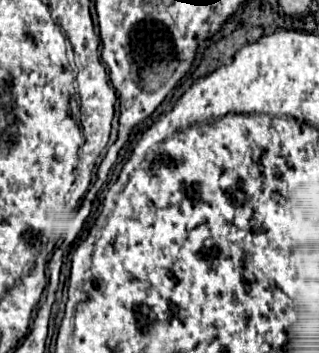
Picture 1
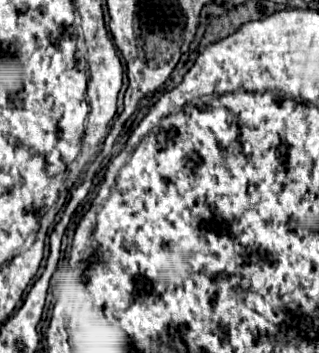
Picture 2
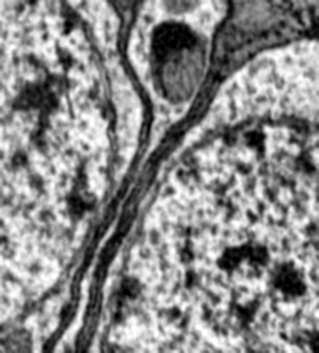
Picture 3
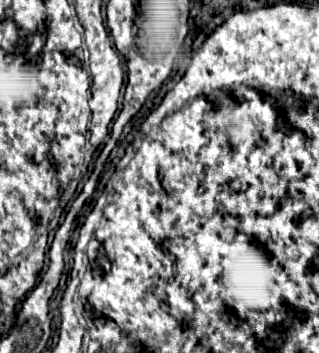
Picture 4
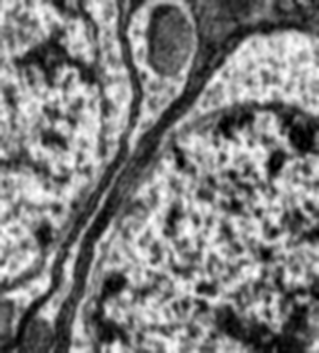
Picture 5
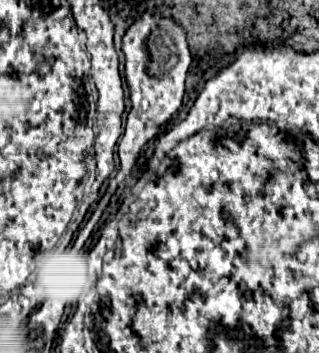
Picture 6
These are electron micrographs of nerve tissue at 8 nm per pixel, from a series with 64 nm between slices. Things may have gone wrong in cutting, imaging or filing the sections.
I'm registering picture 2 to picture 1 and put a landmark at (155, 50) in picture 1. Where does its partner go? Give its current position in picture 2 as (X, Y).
(164, 23)

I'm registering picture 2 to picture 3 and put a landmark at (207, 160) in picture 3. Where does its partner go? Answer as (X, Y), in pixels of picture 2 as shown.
(182, 129)

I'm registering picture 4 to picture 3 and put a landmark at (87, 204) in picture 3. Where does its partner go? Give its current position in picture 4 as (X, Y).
(63, 164)

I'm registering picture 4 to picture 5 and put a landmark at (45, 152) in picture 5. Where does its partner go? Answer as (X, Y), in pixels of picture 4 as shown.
(31, 139)

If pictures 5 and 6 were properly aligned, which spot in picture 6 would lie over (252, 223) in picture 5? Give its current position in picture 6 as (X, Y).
(246, 234)

